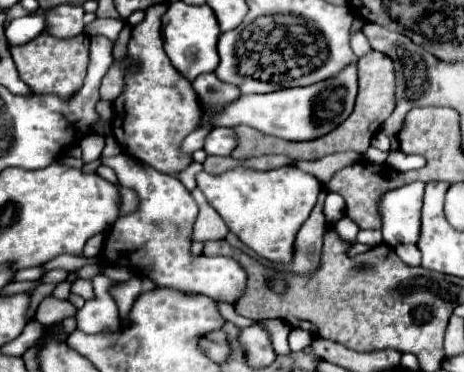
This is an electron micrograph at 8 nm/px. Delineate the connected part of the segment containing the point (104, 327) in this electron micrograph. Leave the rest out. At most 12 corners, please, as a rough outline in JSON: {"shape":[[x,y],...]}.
{"shape":[[93,277],[95,299],[77,311],[77,329],[89,335],[121,327],[107,277]]}

